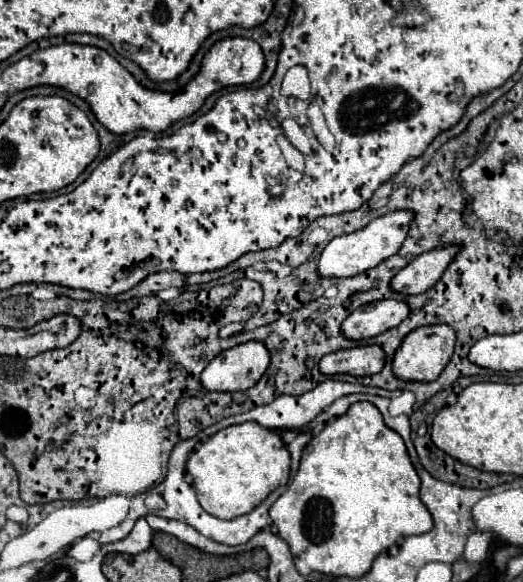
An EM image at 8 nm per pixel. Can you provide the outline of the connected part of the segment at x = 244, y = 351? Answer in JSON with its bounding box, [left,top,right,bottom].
[201,342,269,392]

